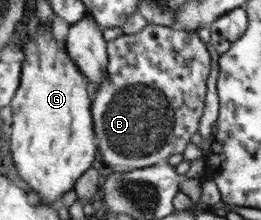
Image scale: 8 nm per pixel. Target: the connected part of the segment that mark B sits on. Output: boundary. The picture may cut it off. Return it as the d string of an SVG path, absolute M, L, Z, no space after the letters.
M146 24L140 31L134 34L122 34L106 44L107 63L105 78L100 82L98 89L95 90L93 105L93 120L98 136L98 151L100 153L100 162L103 169L140 169L150 167L151 165L166 163L166 157L174 151L181 153L186 147L188 139L192 133L196 133L200 127L201 116L204 115L206 77L208 77L209 51L205 43L200 41L197 32L174 29L173 26L162 26L155 24Z

